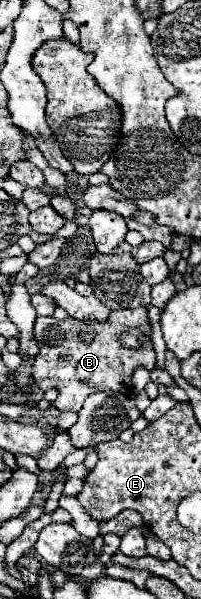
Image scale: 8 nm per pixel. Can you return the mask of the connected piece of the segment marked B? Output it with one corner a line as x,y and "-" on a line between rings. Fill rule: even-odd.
136,307
136,309
118,309
110,313
110,321
106,323
98,323
98,321
78,321
78,319
64,319
58,321
54,317
38,317
36,325
34,325
34,337
38,341
40,347
40,355
34,363
34,381
42,391
48,389
58,389
58,397
54,401
54,407
58,411
80,411
84,399
94,393
94,391
106,391
112,389
115,393
130,393
130,385
132,385
132,375
136,367
146,367
152,370
156,367
156,353
150,341
150,323
146,317
146,307
-
130,327
140,327
146,333
146,343
142,349
124,349
118,343
118,337
122,331
130,329

